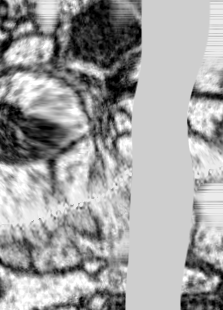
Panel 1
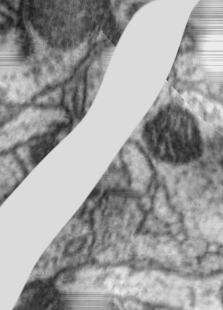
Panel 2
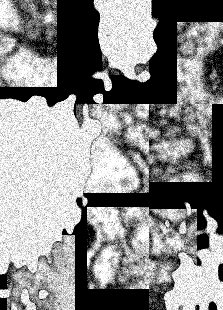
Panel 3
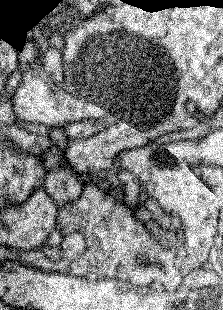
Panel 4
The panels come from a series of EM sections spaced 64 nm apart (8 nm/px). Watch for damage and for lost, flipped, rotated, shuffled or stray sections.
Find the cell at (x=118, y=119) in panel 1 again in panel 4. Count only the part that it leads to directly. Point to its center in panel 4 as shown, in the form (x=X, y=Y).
(x=83, y=129)

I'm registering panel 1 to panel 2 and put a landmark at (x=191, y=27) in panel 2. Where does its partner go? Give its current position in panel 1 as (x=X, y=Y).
(x=26, y=16)

